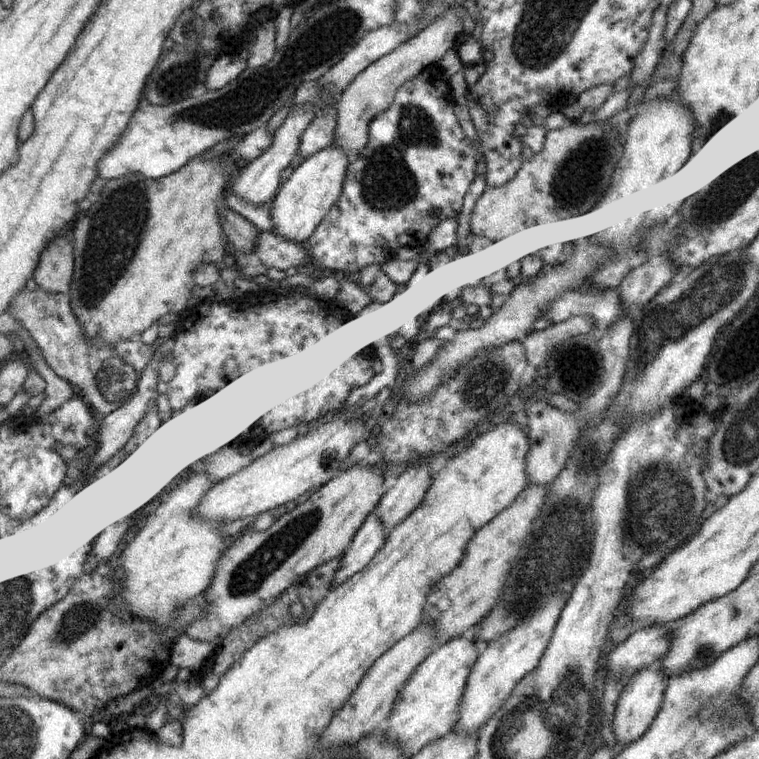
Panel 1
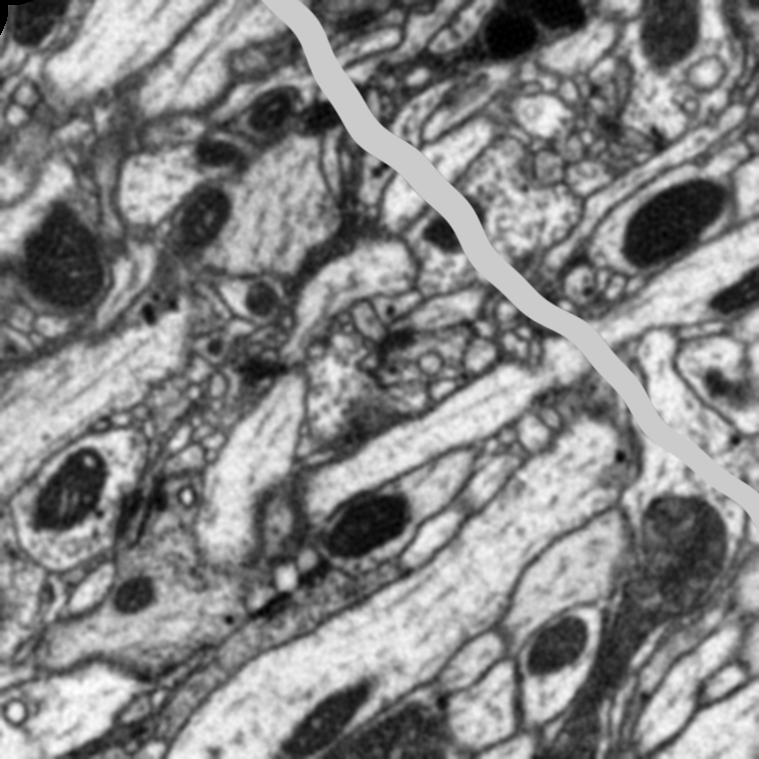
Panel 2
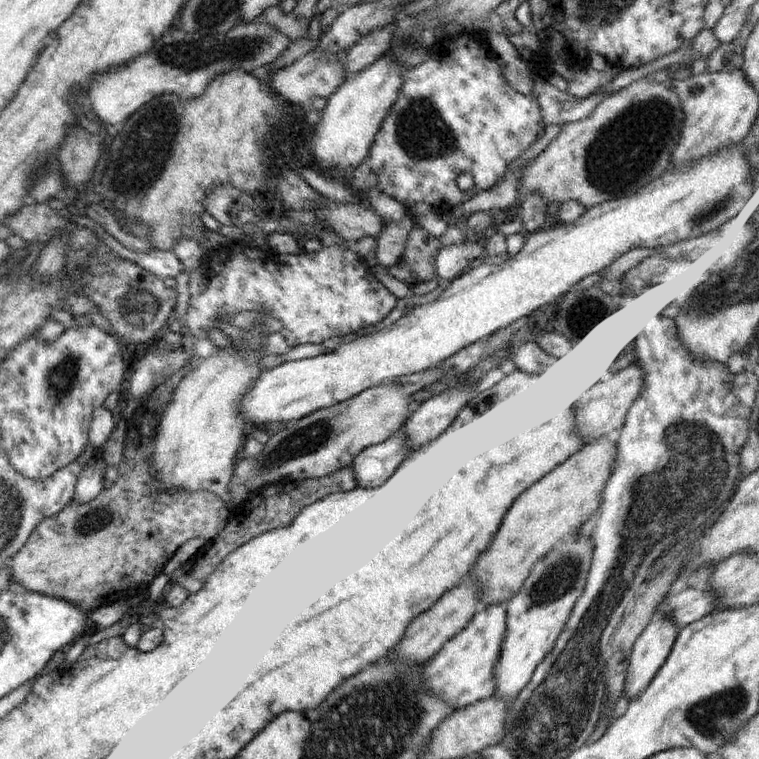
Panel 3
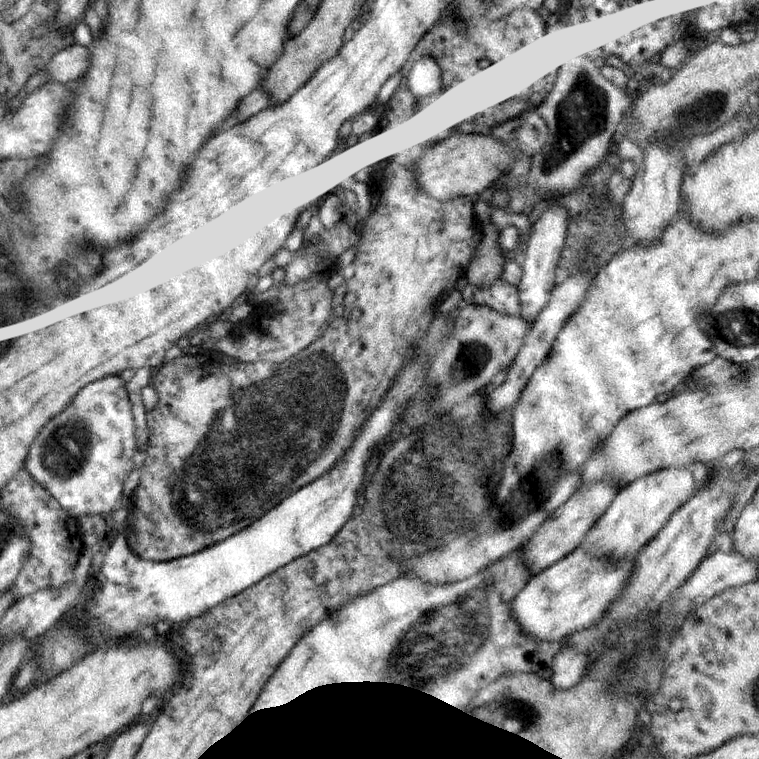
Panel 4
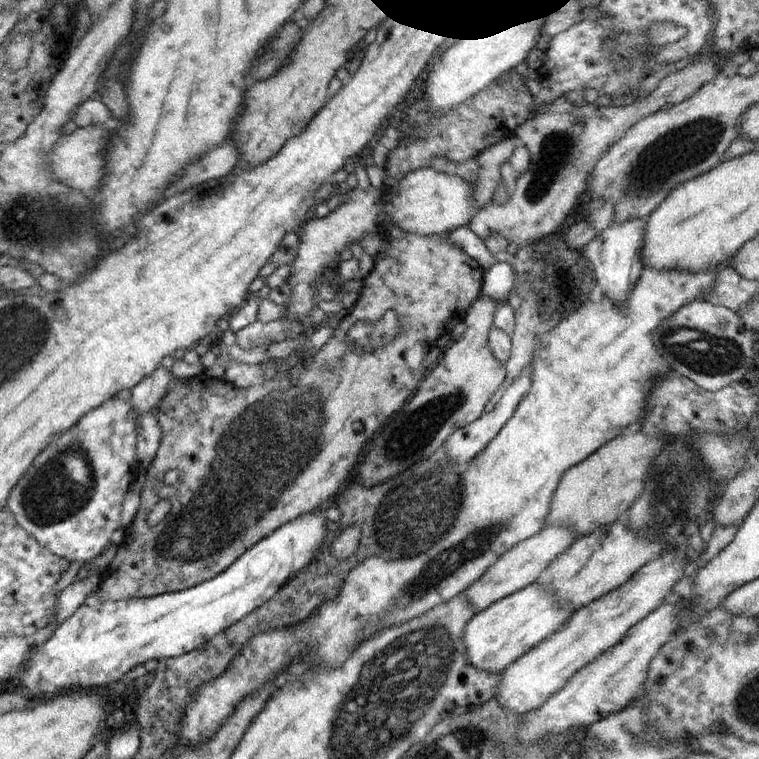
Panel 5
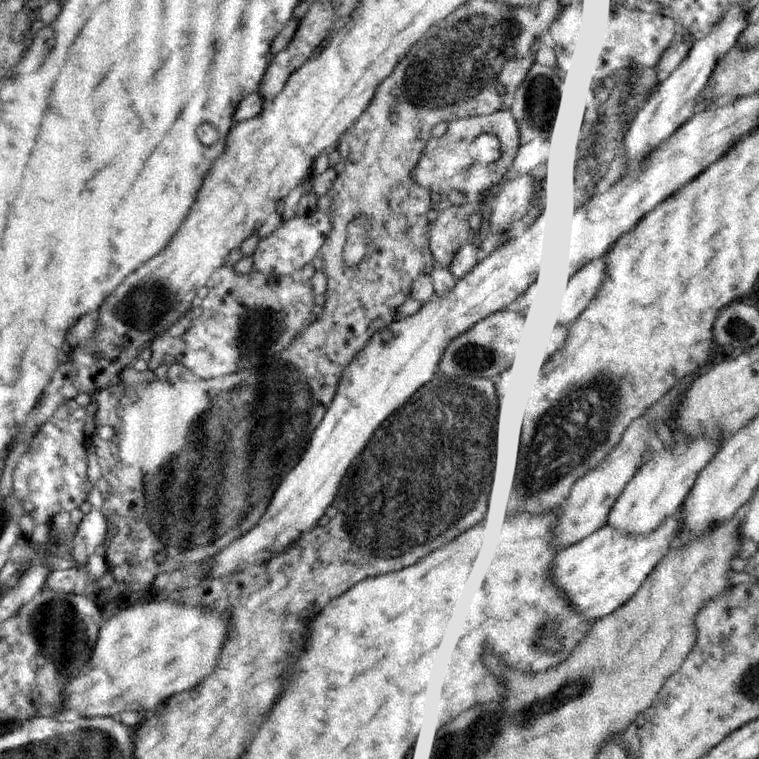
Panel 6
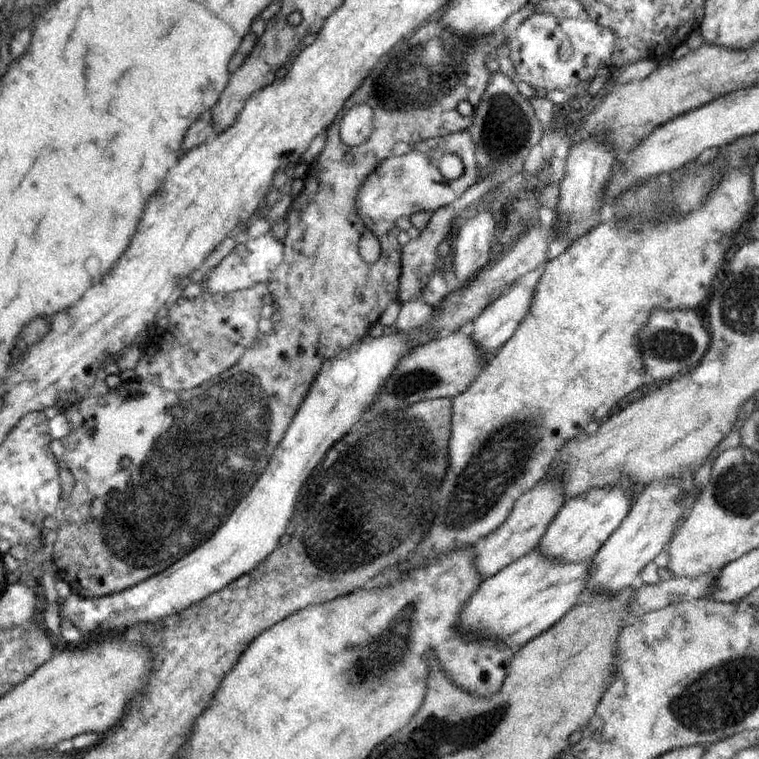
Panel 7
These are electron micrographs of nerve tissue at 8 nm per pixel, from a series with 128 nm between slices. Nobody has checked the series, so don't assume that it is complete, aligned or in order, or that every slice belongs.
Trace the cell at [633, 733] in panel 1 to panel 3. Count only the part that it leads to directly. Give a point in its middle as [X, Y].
[652, 648]

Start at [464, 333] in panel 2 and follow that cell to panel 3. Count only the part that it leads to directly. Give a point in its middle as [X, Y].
[421, 252]

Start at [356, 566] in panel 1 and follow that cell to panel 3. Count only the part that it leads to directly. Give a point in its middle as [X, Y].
[377, 464]

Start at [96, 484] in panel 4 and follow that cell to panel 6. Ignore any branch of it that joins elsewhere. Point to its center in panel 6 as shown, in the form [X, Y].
[52, 477]

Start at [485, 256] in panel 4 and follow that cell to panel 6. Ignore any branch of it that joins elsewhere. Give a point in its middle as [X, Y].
[449, 232]

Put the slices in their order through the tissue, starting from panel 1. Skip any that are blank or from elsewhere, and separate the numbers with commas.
1, 3, 2, 5, 4, 7, 6

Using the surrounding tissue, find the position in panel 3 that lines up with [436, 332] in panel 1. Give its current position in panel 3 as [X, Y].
[455, 283]

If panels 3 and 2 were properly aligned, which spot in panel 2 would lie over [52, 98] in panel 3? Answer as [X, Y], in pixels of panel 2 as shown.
[91, 195]

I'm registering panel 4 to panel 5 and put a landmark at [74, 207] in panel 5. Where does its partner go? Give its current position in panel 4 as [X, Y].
[72, 172]

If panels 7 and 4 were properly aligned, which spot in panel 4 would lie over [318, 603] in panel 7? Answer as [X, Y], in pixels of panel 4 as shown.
[391, 574]

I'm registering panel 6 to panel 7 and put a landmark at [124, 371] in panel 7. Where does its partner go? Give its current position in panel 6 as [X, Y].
[165, 356]

